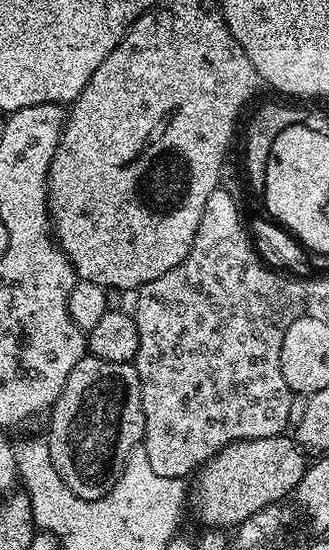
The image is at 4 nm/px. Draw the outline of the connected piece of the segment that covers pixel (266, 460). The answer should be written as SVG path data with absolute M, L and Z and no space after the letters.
M291 435L235 441L199 466L193 477L195 490L189 493L190 508L195 508L201 526L230 530L230 525L238 527L257 511L280 504L282 497L290 498L308 464L308 454Z

